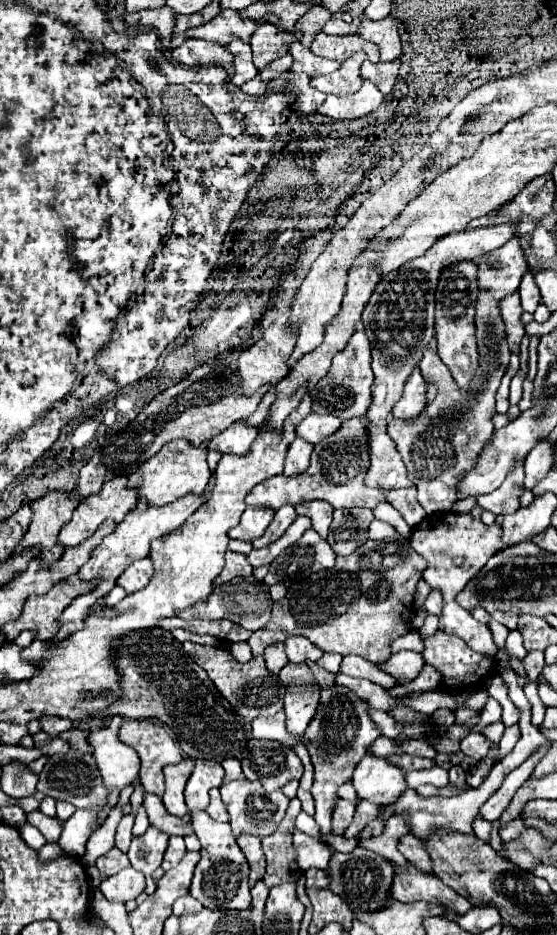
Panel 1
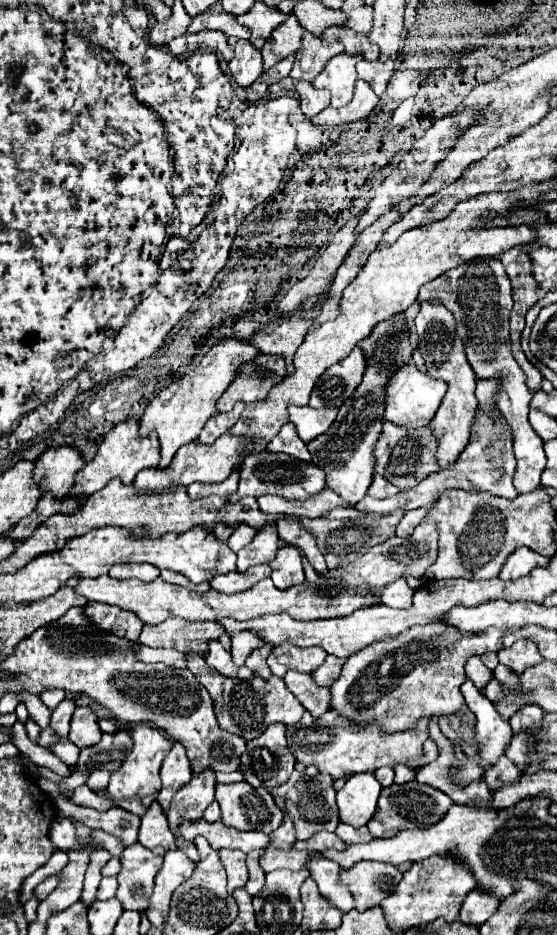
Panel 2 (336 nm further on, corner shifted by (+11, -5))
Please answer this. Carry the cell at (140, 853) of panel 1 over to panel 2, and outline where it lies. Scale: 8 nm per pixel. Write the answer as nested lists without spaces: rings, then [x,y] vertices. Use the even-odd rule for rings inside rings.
[[[154,801],[150,809],[142,815],[142,825],[138,833],[138,843],[154,853],[166,853],[176,847],[176,837],[172,835],[162,807]]]

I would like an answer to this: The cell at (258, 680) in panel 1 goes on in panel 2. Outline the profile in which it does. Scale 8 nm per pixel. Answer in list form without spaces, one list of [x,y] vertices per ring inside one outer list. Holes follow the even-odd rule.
[[[198,653],[186,655],[186,667],[208,689],[208,693],[214,701],[214,711],[216,711],[220,727],[240,735],[246,741],[256,739],[256,735],[262,735],[274,723],[294,725],[294,723],[300,721],[300,717],[304,713],[304,707],[300,705],[300,701],[284,687],[284,681],[274,677],[274,675],[268,681],[264,681],[260,677],[252,677],[252,679],[246,679],[246,681],[230,679],[230,677],[220,675],[216,669],[208,667],[204,657],[198,655]]]

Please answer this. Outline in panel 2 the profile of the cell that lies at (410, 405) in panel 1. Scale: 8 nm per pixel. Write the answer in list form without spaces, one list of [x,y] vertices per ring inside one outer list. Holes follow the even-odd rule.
[[[408,363],[396,375],[392,375],[392,379],[388,381],[384,419],[392,421],[396,425],[402,425],[402,427],[424,427],[434,419],[444,395],[446,395],[444,381],[440,381],[440,379],[436,381],[428,373],[418,371],[414,363]]]

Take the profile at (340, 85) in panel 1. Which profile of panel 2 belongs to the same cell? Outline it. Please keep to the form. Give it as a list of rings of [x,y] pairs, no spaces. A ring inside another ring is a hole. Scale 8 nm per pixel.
[[[340,53],[330,59],[324,71],[312,81],[316,89],[326,89],[332,93],[332,107],[344,107],[350,103],[356,85],[356,63],[362,55]]]

